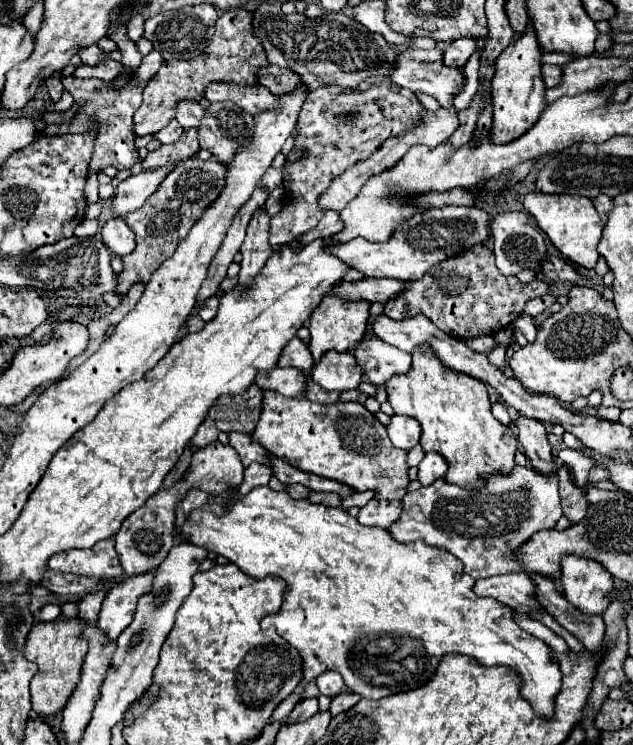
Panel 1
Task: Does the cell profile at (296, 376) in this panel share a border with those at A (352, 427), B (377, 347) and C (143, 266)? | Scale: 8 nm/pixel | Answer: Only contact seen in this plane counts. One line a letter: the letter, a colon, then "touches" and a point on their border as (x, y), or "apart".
A: touches (283, 394)
B: apart
C: apart

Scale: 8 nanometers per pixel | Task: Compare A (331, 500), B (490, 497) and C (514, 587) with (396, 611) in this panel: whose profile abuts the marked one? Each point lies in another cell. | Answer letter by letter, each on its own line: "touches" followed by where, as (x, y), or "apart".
A: touches (324, 504)
B: touches (433, 546)
C: touches (491, 597)

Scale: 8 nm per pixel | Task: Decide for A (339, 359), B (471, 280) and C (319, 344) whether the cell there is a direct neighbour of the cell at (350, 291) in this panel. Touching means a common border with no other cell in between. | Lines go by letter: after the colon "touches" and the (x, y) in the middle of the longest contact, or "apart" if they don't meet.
A: apart
B: touches (398, 296)
C: touches (351, 298)

